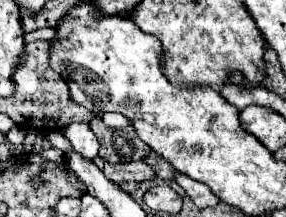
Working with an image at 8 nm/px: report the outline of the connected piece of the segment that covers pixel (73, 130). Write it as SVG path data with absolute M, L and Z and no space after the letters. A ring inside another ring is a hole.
M74 122L74 124L68 124L62 132L70 144L74 146L74 150L84 156L84 158L94 158L98 154L98 138L94 136L94 132L90 130L90 126L86 122Z

